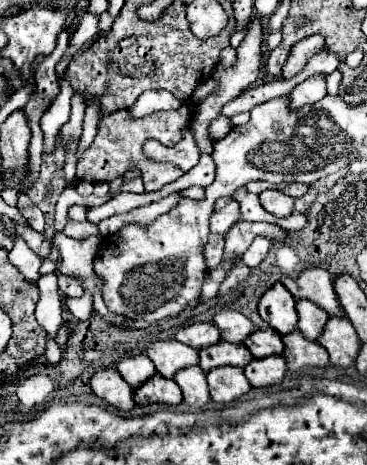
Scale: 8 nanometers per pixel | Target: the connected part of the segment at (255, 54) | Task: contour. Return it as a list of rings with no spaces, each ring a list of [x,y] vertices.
[[[258,18],[252,20],[252,28],[238,46],[238,60],[232,68],[216,68],[214,78],[220,80],[220,88],[208,96],[208,100],[224,100],[228,104],[236,96],[240,96],[258,76],[262,54],[262,26]]]

